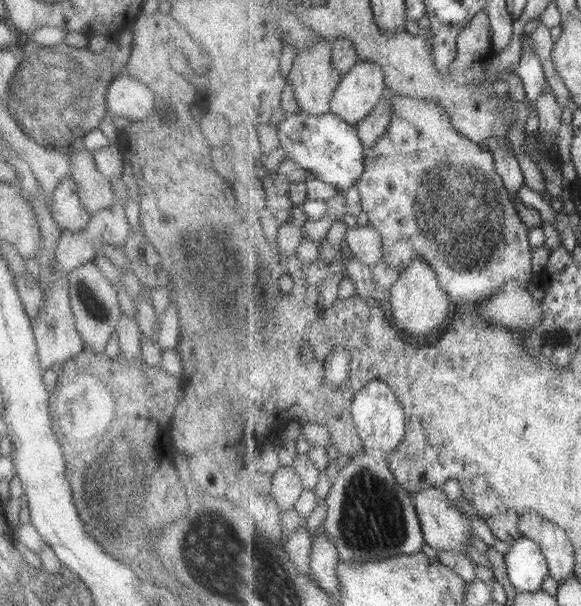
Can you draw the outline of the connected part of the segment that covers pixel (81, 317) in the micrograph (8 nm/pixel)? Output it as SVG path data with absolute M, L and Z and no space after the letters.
M90 260L68 272L66 280L76 332L82 339L84 347L97 353L103 352L106 341L114 332L118 317L121 315L116 299L116 288L100 274Z

